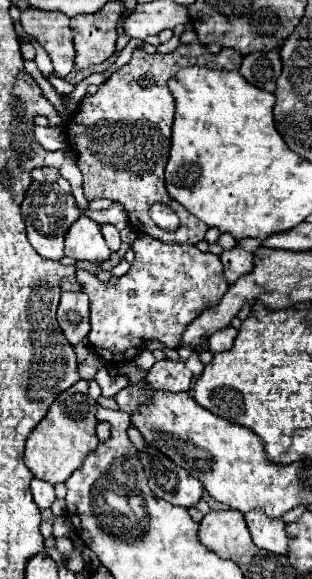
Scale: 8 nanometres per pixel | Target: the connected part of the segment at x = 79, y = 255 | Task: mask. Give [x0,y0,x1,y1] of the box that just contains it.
[64,215,110,263]

